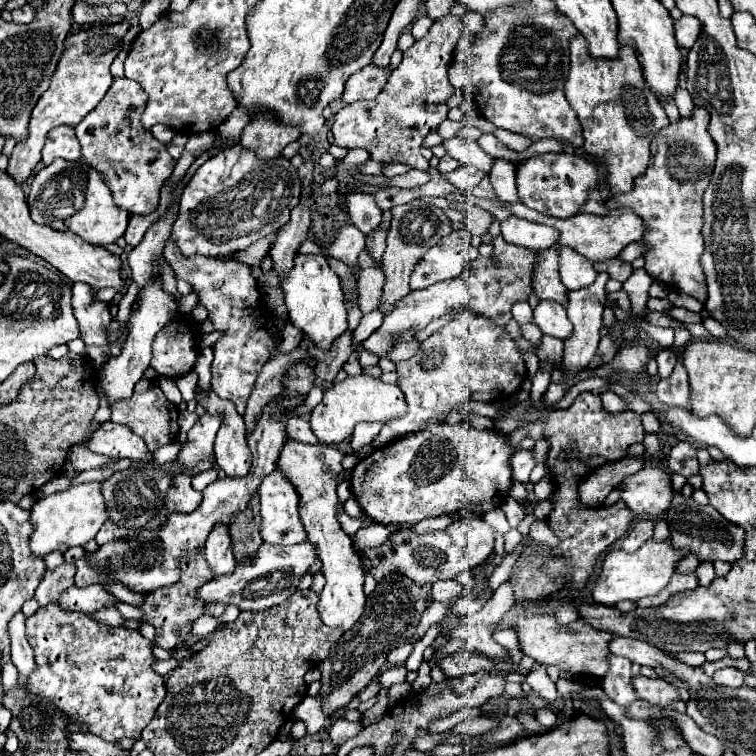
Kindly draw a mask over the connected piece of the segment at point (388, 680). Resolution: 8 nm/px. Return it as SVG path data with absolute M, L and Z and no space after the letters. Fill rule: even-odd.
M394 666L394 668L388 668L386 672L382 672L380 676L378 676L378 680L382 682L382 686L384 688L390 688L392 684L400 684L400 682L404 682L406 680L406 668L404 666Z

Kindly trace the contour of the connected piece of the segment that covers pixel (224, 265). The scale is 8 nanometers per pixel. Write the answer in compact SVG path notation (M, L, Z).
M170 240L164 246L164 256L172 266L176 278L182 278L192 286L192 292L198 296L198 304L208 310L208 320L214 324L214 330L222 332L222 338L212 346L212 390L220 398L232 400L236 404L236 410L244 414L246 400L254 388L258 372L266 360L278 354L278 346L282 342L282 338L268 328L272 318L260 300L258 282L252 274L252 268L238 264L238 260L214 260L198 254L190 258L182 256Z

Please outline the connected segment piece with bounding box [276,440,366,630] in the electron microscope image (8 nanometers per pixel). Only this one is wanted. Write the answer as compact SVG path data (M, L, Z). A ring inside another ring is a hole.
M288 440L282 446L276 468L296 488L296 492L300 496L300 520L308 532L308 542L316 544L316 548L318 548L318 558L322 562L322 574L326 578L326 586L324 586L324 590L320 594L320 602L318 602L320 618L326 626L350 630L354 626L354 622L360 618L360 614L364 612L366 594L362 590L364 576L362 576L362 568L360 568L360 556L352 548L352 540L342 530L340 520L338 520L340 500L338 500L336 488L340 482L348 480L350 472L352 472L342 466L344 456L346 454L334 446L326 446L326 444L310 446L310 444L302 444L296 440Z

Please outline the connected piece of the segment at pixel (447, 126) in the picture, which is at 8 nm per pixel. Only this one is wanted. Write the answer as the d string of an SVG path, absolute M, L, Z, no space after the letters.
M446 118L440 126L438 126L438 134L442 136L442 138L454 138L454 136L458 136L460 134L460 130L466 126L466 120L462 120L462 122L456 122L456 120L450 120L450 118Z

